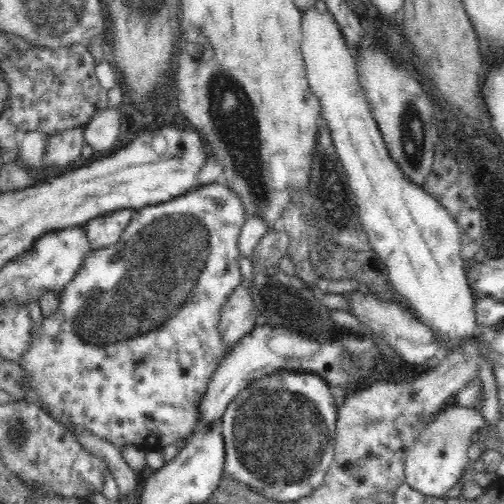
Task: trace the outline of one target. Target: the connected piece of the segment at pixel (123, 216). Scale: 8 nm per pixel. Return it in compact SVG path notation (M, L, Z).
M115 210L102 216L95 216L82 226L87 234L90 246L94 248L107 248L116 244L121 232L130 220L130 210Z

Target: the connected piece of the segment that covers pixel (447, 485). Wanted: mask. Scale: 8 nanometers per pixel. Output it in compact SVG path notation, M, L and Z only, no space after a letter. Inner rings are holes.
M447 406L428 421L422 435L407 452L405 460L405 482L426 495L443 497L454 488L470 466L468 452L472 438L484 424L485 418L472 407Z

